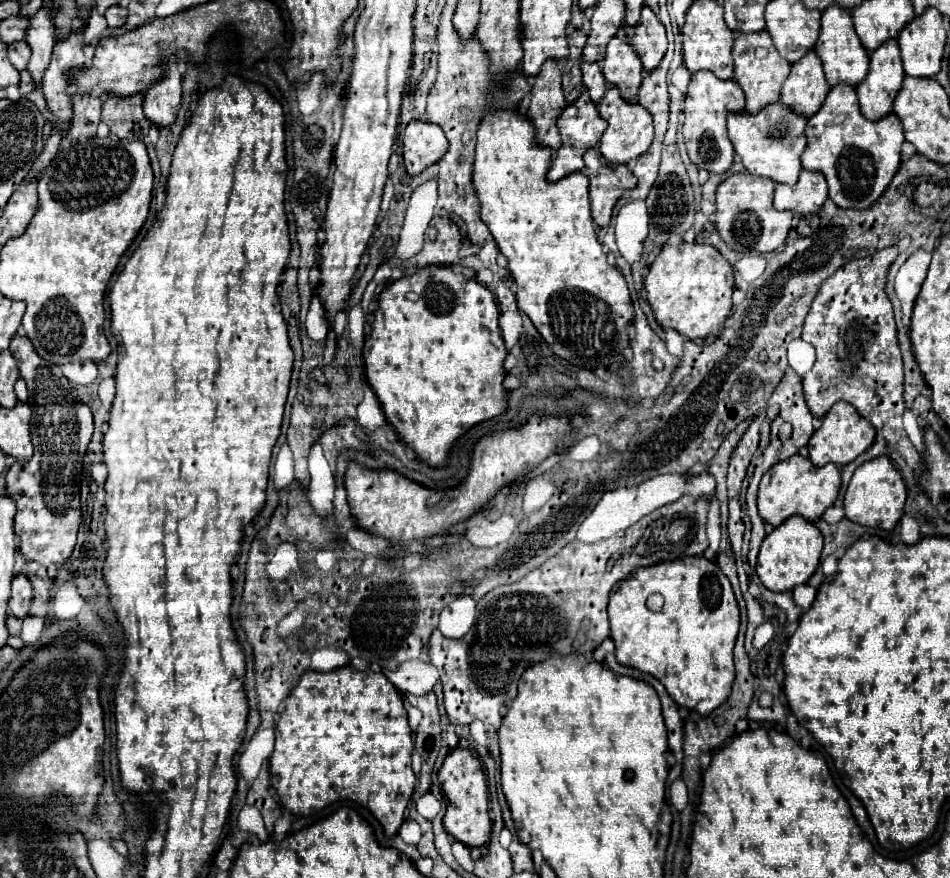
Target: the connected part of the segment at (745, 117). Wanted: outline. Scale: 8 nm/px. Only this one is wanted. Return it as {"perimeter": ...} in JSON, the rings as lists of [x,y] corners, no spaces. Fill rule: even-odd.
{"perimeter":[[[768,105],[758,115],[744,113],[730,113],[728,115],[728,137],[734,145],[734,151],[742,159],[748,173],[758,177],[768,177],[774,183],[788,183],[794,185],[802,171],[800,155],[806,147],[806,119],[796,117],[784,105]]]}

